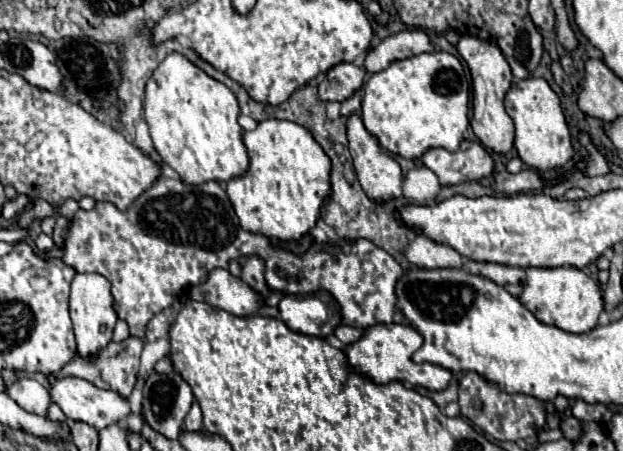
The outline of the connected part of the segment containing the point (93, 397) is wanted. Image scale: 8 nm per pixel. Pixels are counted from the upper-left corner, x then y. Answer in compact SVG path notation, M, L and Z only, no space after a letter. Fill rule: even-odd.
M66 377L66 379L54 379L52 381L52 389L50 395L54 399L54 403L66 413L68 419L72 421L86 421L88 425L94 425L96 429L104 429L108 425L120 423L124 421L132 409L126 397L122 397L120 393L114 391L106 391L106 389L98 389L96 385L92 385L86 379L78 379L78 377Z

